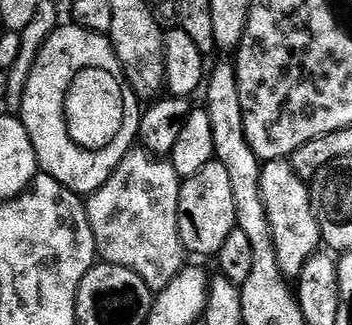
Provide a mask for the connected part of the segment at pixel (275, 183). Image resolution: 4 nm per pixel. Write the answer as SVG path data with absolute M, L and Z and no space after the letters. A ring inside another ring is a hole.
M287 159L270 160L260 169L260 193L266 206L266 218L270 222L280 271L288 278L299 277L306 262L322 244L309 185L305 177L295 172Z

